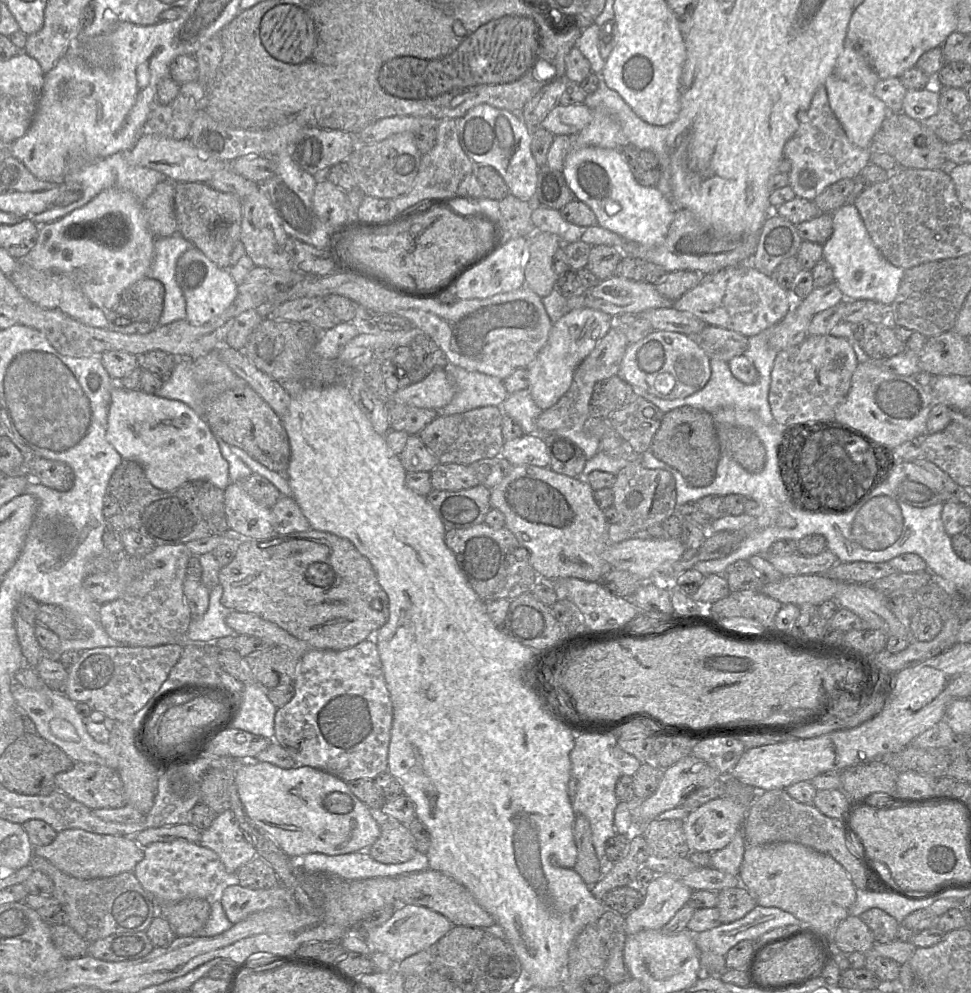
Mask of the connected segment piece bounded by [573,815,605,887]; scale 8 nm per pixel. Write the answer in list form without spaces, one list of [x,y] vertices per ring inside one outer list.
[[[576,815],[573,835],[577,847],[575,871],[589,887],[596,884],[605,873],[605,864],[596,855],[591,827],[583,815]]]

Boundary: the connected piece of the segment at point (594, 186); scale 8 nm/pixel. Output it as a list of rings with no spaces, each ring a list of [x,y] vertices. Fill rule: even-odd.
[[[588,146],[570,151],[562,173],[576,196],[595,213],[597,225],[645,246],[659,245],[667,235],[676,206],[656,187],[640,185],[620,149]]]

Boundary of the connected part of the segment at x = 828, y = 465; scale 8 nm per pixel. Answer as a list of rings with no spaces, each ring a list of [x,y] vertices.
[[[836,421],[828,422],[833,427],[823,429],[823,424],[817,424],[813,429],[807,430],[812,434],[804,441],[798,473],[803,487],[813,498],[818,499],[827,508],[822,513],[841,513],[851,509],[864,496],[870,493],[877,480],[889,472],[890,463],[886,457],[886,451],[883,451],[883,455],[878,457],[865,440],[843,428],[848,425],[840,424]]]

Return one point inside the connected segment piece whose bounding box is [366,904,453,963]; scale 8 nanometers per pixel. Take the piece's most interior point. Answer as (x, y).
(412, 928)

